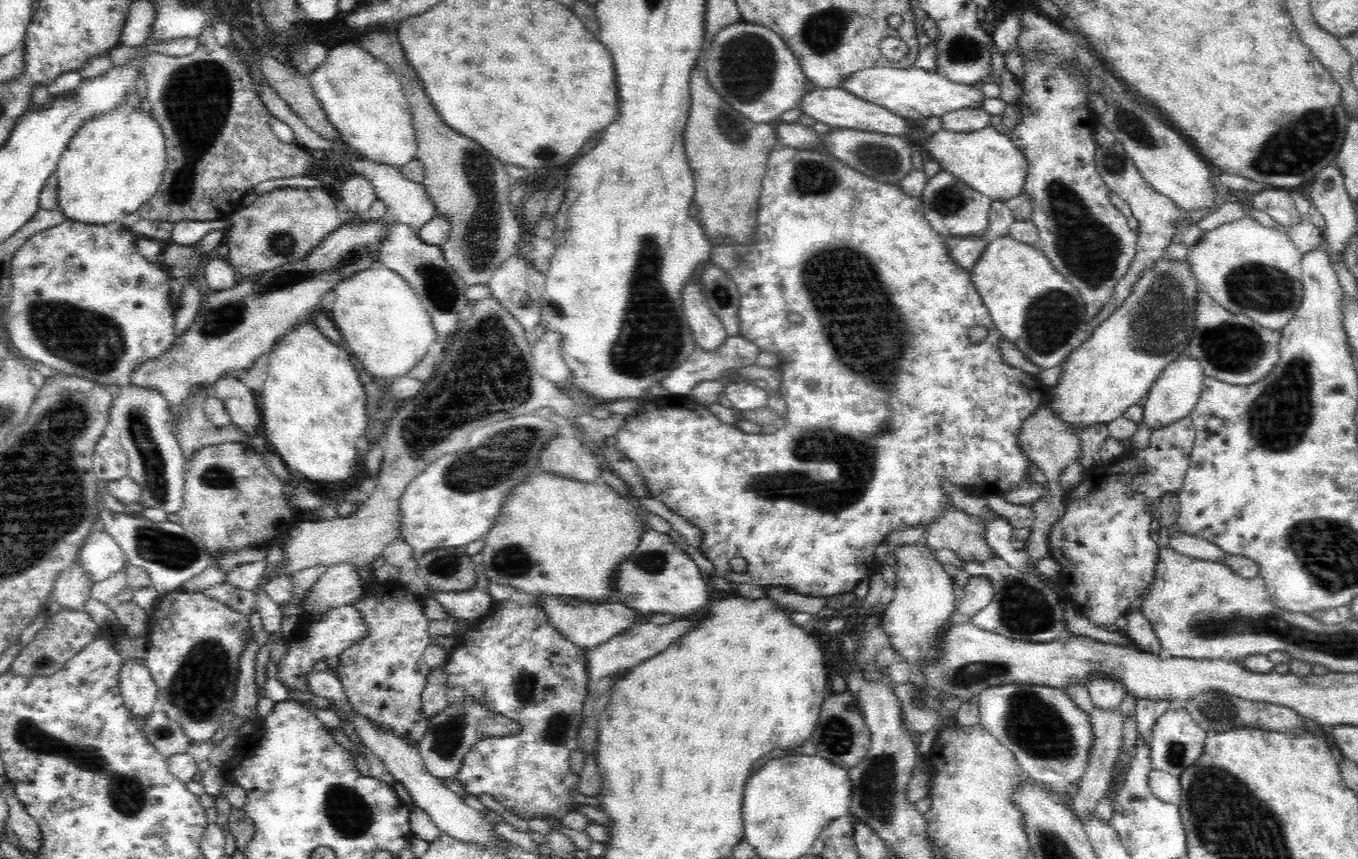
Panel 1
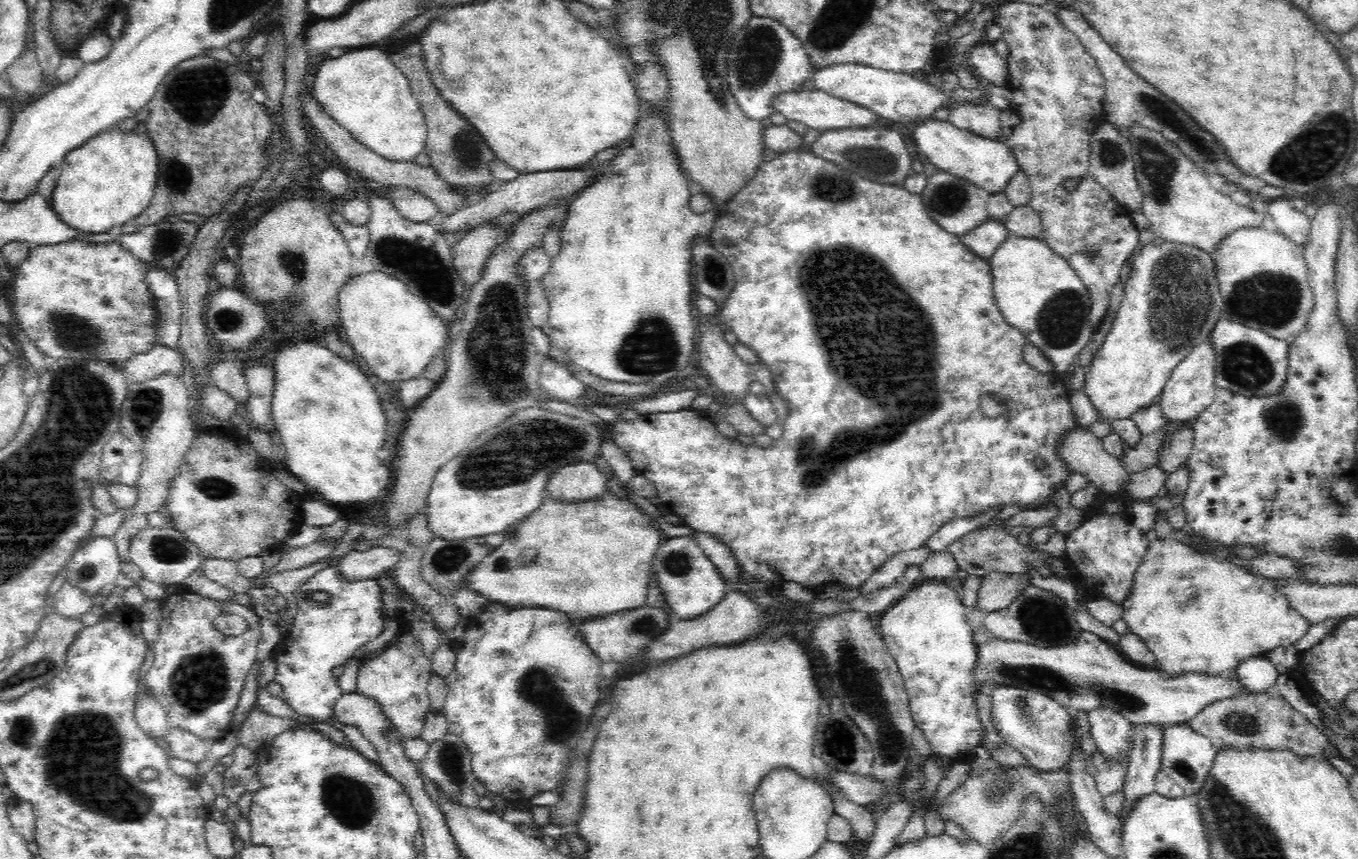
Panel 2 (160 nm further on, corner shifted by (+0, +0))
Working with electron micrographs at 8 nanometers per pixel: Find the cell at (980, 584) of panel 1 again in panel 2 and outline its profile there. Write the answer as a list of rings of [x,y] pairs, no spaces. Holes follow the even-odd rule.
[[[990,572],[982,577],[982,586],[978,590],[978,610],[990,613],[1008,608],[1028,586],[1032,586],[1032,581],[1024,573]]]

